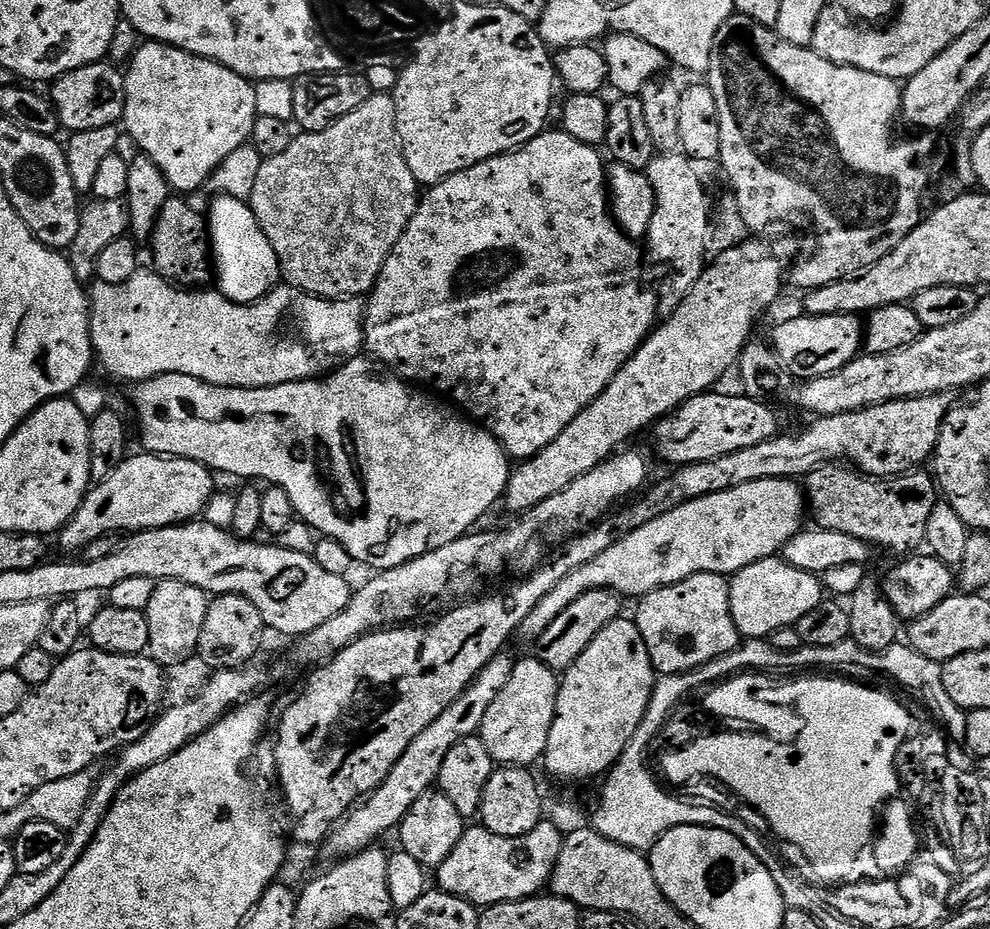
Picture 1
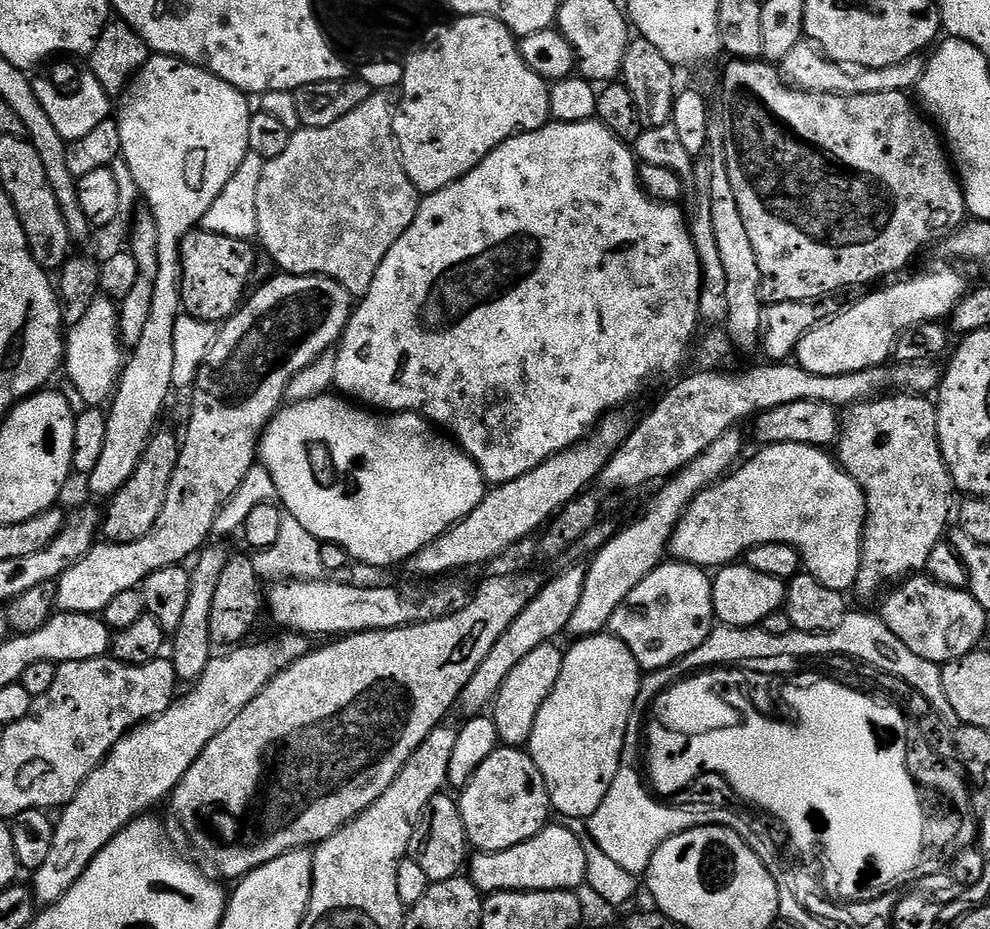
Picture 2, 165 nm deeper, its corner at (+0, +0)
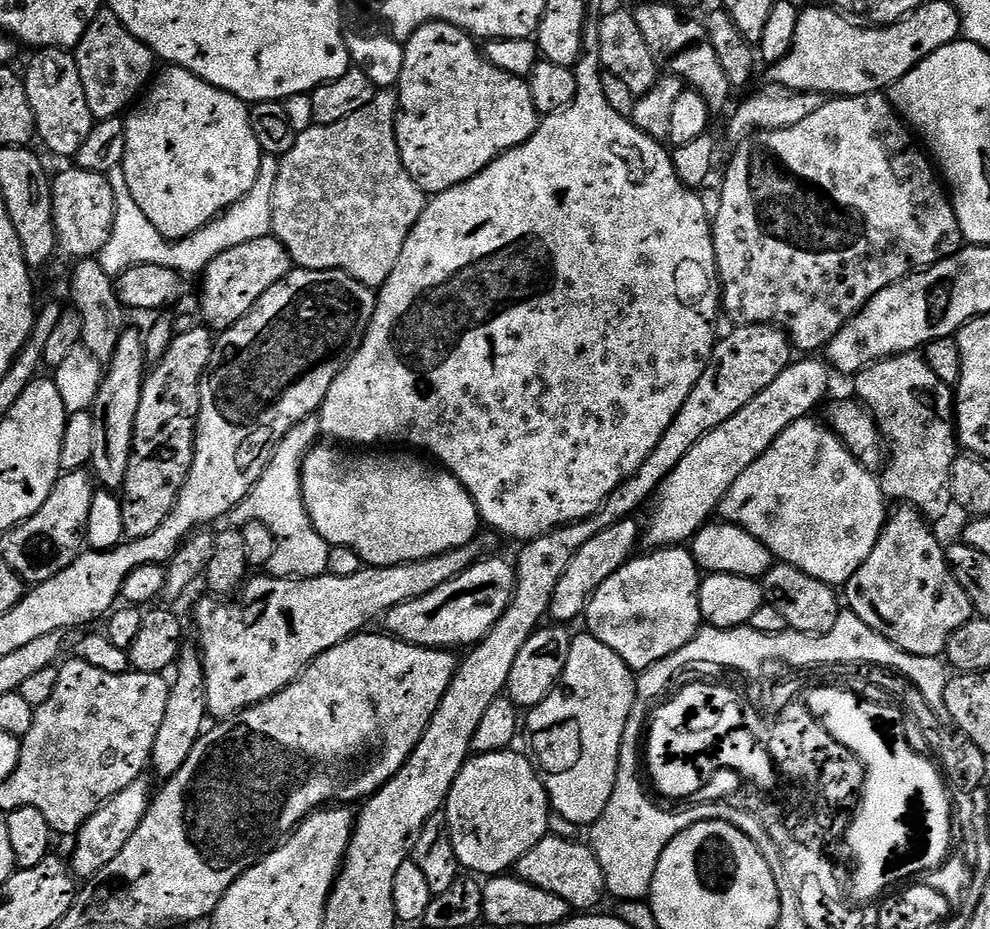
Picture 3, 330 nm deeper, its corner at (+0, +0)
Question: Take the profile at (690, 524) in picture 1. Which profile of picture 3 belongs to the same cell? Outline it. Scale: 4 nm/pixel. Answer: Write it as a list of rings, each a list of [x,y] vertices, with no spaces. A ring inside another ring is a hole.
[[[805,418],[794,422],[786,430],[782,430],[782,434],[778,434],[778,438],[770,446],[770,450],[766,450],[766,454],[762,454],[762,458],[758,458],[758,462],[746,466],[746,471],[736,479],[734,486],[730,486],[728,496],[722,498],[718,509],[718,516],[721,521],[731,521],[731,523],[737,524],[739,528],[744,528],[750,534],[754,534],[754,538],[758,538],[764,543],[771,550],[773,557],[777,561],[794,566],[798,570],[802,570],[806,574],[810,574],[827,584],[844,586],[847,585],[850,578],[854,578],[858,566],[862,566],[862,562],[866,562],[866,558],[870,558],[870,550],[874,550],[874,546],[878,542],[880,532],[884,529],[886,523],[884,504],[886,505],[886,497],[880,488],[879,479],[873,473],[867,472],[853,458],[850,450],[844,448],[843,442],[833,434],[832,429],[828,427],[827,423],[820,421],[819,424],[816,418]]]

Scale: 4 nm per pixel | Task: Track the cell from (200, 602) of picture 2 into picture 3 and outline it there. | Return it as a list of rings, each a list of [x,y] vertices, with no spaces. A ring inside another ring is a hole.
[[[186,646],[180,651],[180,656],[174,665],[175,672],[176,677],[171,677],[168,689],[166,715],[162,717],[158,738],[154,738],[154,750],[150,761],[151,771],[156,771],[161,778],[174,776],[178,770],[182,770],[182,762],[190,758],[190,750],[194,750],[198,738],[204,735],[210,720],[204,659],[200,657],[199,647]]]

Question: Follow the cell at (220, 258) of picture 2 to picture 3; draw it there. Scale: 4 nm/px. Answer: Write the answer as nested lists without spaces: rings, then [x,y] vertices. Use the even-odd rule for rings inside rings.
[[[271,234],[254,238],[254,242],[242,242],[242,246],[226,250],[226,254],[218,254],[218,258],[214,258],[214,262],[210,262],[202,273],[204,285],[200,288],[200,316],[204,320],[201,321],[213,333],[225,332],[256,305],[258,298],[262,298],[270,286],[282,282],[293,268],[286,246],[282,246],[280,239]]]

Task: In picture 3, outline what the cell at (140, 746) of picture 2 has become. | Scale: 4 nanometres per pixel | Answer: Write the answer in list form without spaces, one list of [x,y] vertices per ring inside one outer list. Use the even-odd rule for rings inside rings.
[[[141,778],[134,781],[126,790],[112,796],[105,804],[93,814],[87,822],[75,833],[76,853],[70,856],[70,867],[77,877],[87,878],[98,874],[106,862],[114,862],[118,850],[130,842],[130,834],[138,830],[142,818],[146,818],[148,805],[154,799],[154,788],[147,784],[147,779]]]

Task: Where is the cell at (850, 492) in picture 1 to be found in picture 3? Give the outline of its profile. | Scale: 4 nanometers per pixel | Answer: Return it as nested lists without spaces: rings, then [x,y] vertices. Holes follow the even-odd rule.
[[[919,351],[903,352],[900,356],[887,356],[884,360],[874,362],[870,366],[866,366],[862,371],[855,373],[854,380],[856,380],[855,399],[859,400],[861,404],[865,404],[872,411],[876,424],[880,428],[880,435],[883,436],[886,445],[886,463],[878,476],[880,488],[883,490],[885,497],[889,501],[900,500],[896,502],[915,508],[917,512],[921,512],[929,521],[935,522],[935,520],[942,519],[947,514],[948,507],[951,509],[954,504],[952,499],[952,467],[958,455],[958,437],[954,419],[953,389],[946,382],[942,382],[942,378],[938,378],[938,374],[934,374],[934,370],[930,370],[927,359]]]

